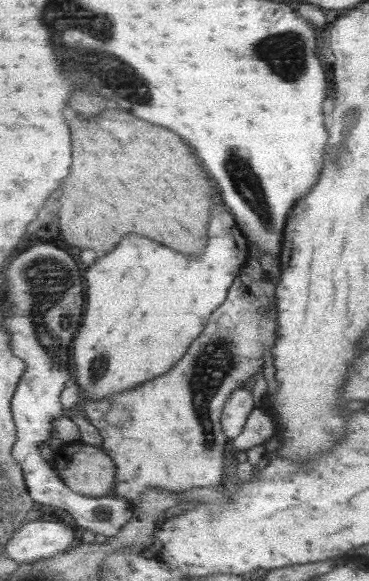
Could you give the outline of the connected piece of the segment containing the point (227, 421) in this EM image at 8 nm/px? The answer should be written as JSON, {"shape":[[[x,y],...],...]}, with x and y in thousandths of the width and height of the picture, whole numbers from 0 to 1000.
{"shape":[[[680,663],[637,673],[615,688],[602,711],[602,737],[612,750],[634,757],[664,738],[672,716],[694,702]]]}

